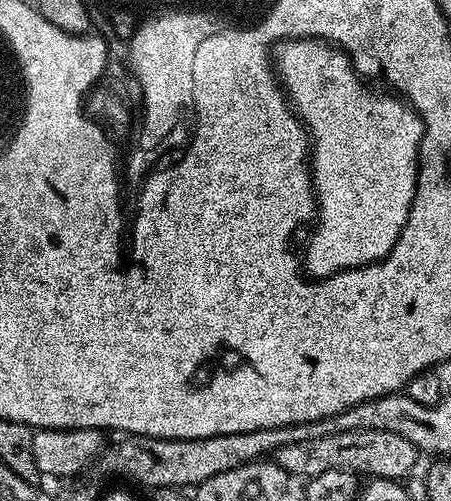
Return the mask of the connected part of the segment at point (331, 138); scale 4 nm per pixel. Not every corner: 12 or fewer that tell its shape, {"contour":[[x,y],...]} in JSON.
{"contour":[[284,39],[327,279],[397,245],[423,119],[338,46]]}

